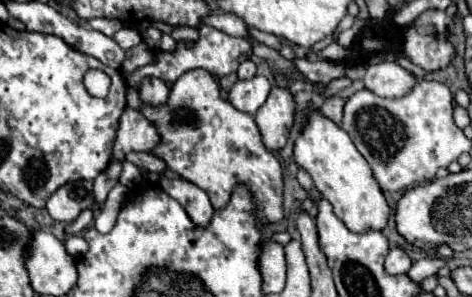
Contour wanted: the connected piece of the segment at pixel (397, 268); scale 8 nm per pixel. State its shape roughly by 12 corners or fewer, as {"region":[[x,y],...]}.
{"region":[[391,249],[385,257],[389,275],[407,273],[411,259],[403,249]]}

